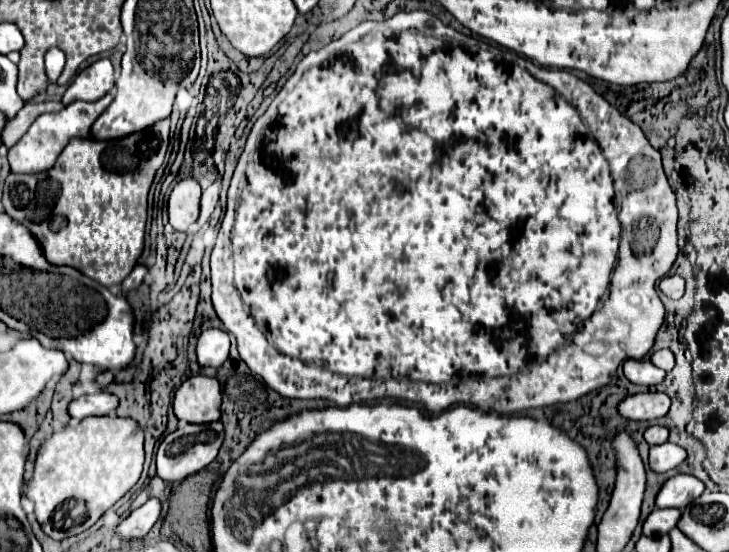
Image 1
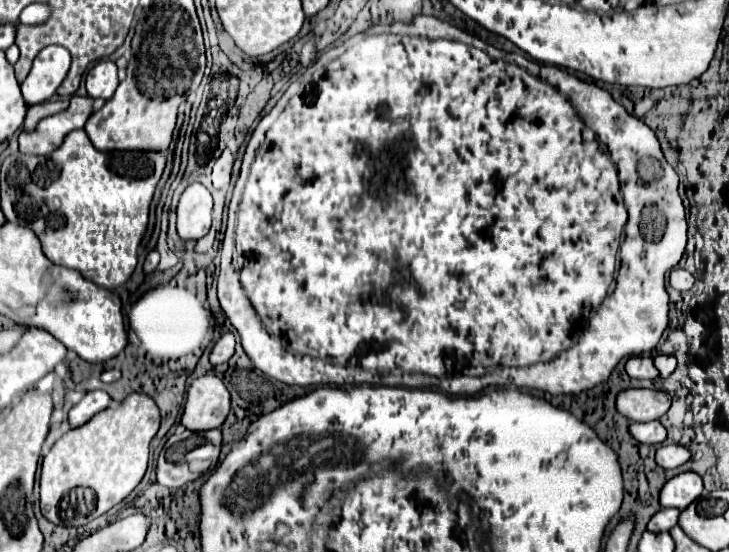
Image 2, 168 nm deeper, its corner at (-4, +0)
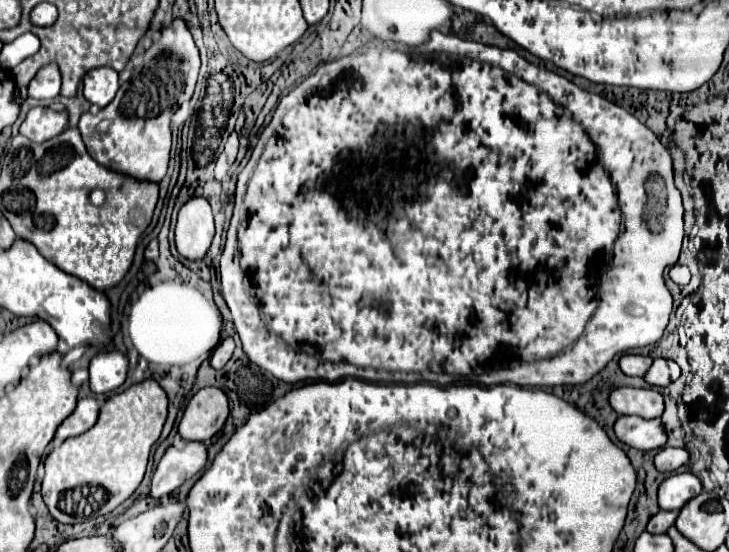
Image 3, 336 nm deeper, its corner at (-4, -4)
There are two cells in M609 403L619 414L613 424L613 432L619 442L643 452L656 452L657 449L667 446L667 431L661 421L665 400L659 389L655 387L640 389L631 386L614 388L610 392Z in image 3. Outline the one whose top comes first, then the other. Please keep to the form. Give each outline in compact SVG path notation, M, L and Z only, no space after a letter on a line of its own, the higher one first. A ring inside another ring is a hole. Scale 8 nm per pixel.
M631 386L614 388L609 395L610 407L619 415L636 415L640 418L659 418L664 413L665 400L659 389L640 389Z
M619 415L613 432L619 442L639 451L656 452L667 446L667 431L661 417L647 420L636 415Z

